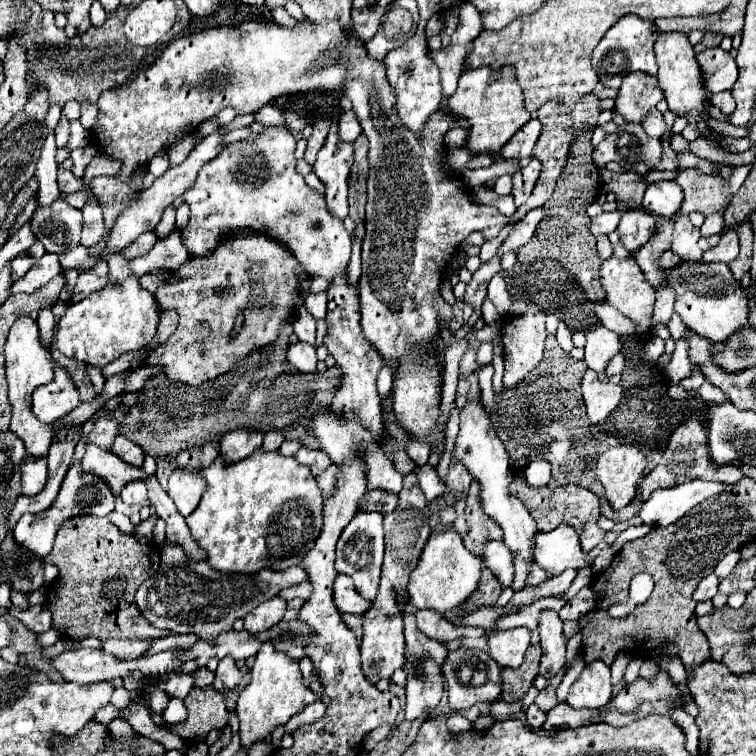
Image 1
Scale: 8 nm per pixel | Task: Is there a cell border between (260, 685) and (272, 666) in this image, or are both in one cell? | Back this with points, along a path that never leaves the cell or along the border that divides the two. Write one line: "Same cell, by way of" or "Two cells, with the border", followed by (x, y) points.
Same cell, by way of (265, 677)

